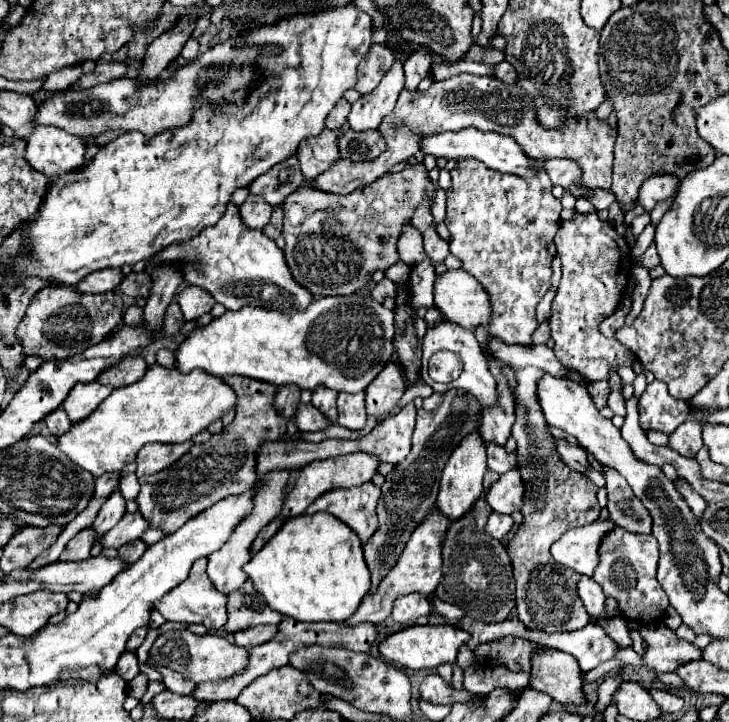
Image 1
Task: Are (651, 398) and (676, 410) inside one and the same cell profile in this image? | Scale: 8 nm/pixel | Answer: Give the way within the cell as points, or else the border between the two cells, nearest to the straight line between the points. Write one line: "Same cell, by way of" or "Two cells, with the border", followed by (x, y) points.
Same cell, by way of (658, 402), (674, 406)

